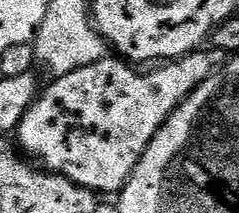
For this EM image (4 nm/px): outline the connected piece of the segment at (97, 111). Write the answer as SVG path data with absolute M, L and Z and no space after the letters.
M199 49L179 59L139 69L121 57L107 57L92 65L84 65L84 69L76 69L76 73L57 76L51 82L54 84L39 94L23 117L16 132L17 146L47 172L63 175L76 185L103 196L117 196L126 188L140 157L144 157L148 145L168 117L209 75L214 74L223 59L223 52L217 49Z

